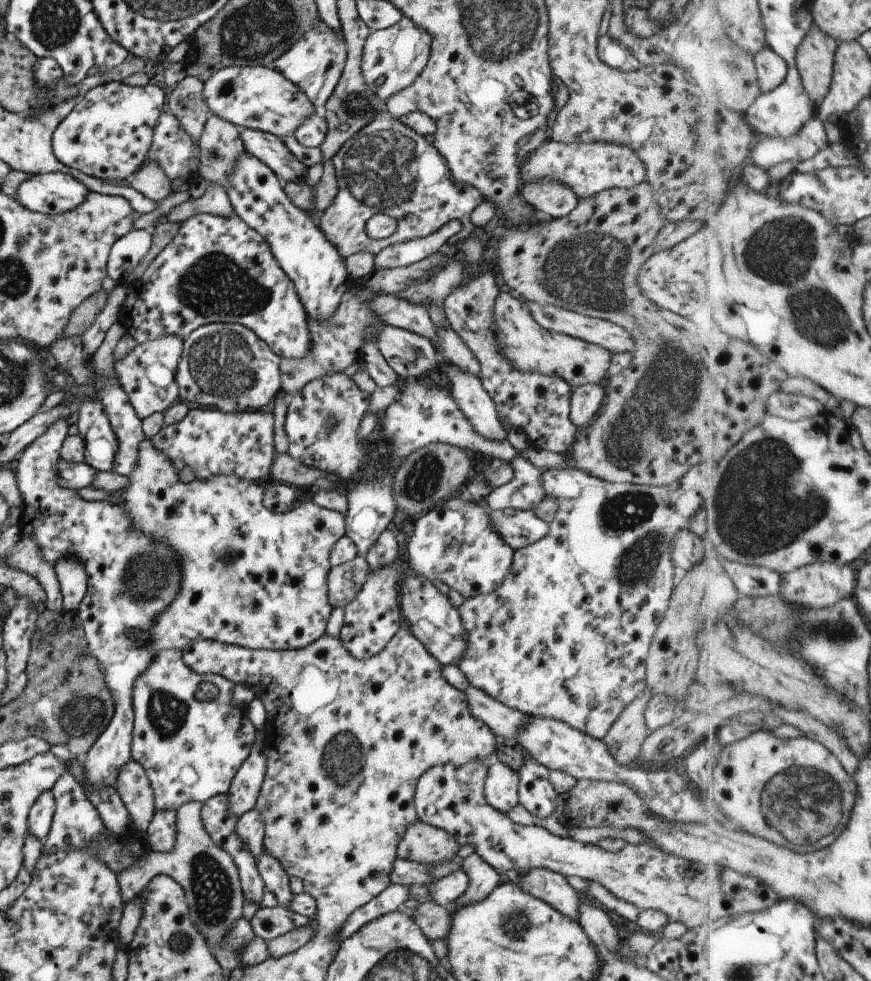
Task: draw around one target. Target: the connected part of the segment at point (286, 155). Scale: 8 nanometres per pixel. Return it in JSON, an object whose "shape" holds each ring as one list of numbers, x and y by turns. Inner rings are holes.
{"shape":[[241,128,245,152,264,163,282,182,300,182,308,176,308,167,288,150,279,136,256,129]]}

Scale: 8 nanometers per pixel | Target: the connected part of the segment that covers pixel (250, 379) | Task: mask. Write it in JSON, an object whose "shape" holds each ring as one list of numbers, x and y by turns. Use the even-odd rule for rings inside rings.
{"shape":[[210,323,196,328,186,340,183,340,183,349,180,362,174,374,179,390,179,397,188,402,191,407,206,406,220,412,244,412,245,410,262,411,268,406,281,389,281,357,274,354,274,350,258,338,258,334,250,328,238,323]]}

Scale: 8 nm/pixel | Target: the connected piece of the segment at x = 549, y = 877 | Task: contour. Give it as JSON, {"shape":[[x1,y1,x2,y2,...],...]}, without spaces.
{"shape":[[529,870,523,873,520,882,522,890,526,890,526,894,531,894,534,898,540,898,553,906,560,914,565,914,574,920,578,921,578,908,580,902,576,890,568,884,566,877,563,874,550,872,550,870]]}

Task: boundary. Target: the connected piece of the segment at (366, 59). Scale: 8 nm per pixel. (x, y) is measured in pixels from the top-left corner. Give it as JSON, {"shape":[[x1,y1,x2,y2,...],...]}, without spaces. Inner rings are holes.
{"shape":[[406,16,388,28,371,31,366,39,360,63,364,82,370,88,374,88,378,98,385,102,400,90,410,86,420,76,428,64,432,41,432,36,426,30,416,26]]}

